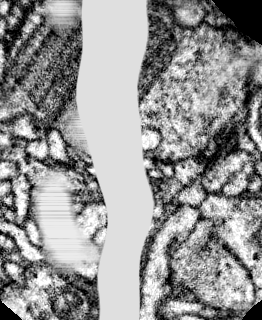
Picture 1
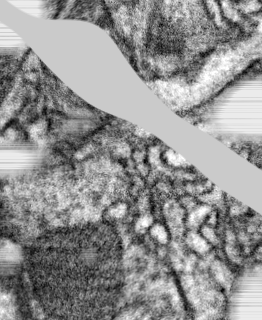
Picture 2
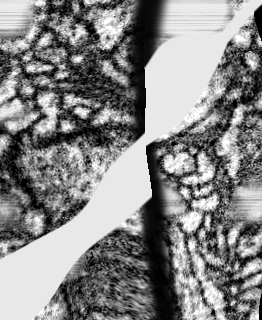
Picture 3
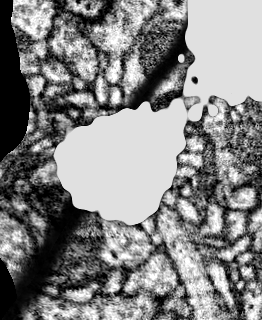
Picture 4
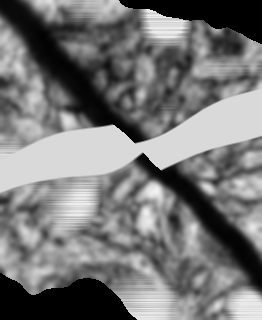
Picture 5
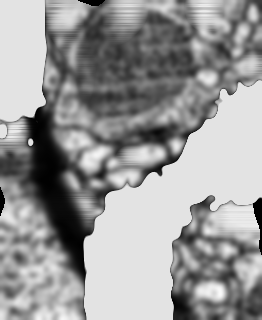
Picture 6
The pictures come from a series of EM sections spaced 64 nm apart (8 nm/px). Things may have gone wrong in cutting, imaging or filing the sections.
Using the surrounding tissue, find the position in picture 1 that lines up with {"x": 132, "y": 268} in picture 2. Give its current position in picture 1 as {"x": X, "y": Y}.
{"x": 33, "y": 111}

